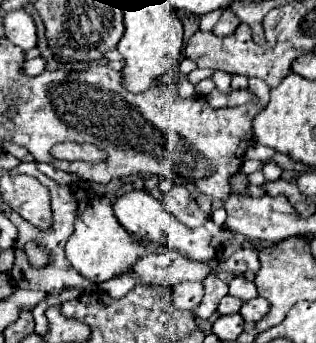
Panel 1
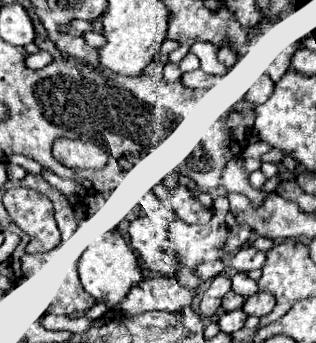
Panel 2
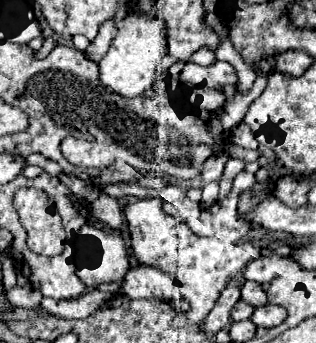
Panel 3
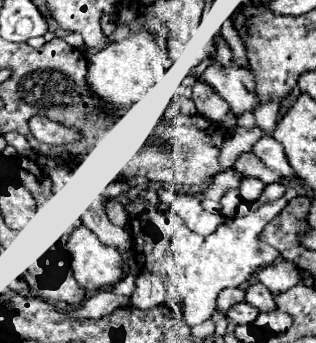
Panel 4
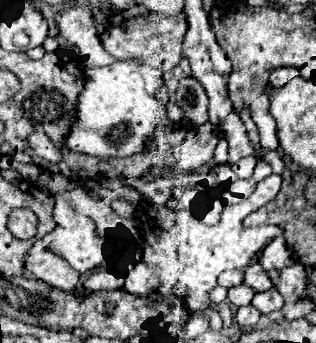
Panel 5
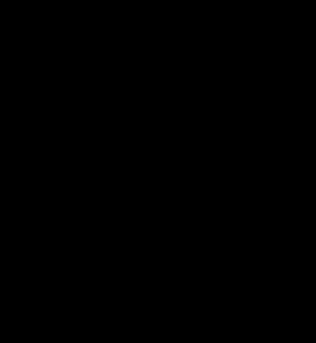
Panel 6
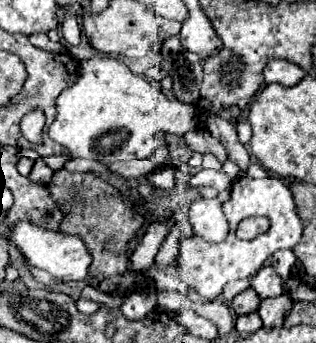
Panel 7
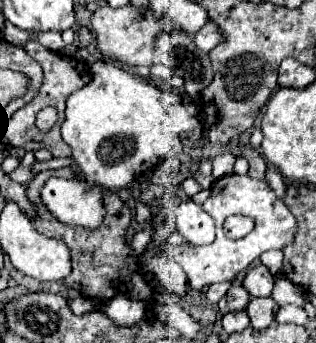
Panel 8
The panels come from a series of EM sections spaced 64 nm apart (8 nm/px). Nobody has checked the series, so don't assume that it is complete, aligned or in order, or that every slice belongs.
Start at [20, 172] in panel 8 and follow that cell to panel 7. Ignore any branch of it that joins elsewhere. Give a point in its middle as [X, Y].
[41, 174]

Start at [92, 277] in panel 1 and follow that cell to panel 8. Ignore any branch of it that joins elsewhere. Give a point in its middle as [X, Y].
[44, 259]

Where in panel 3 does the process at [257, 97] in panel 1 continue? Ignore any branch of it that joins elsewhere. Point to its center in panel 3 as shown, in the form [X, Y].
[232, 113]

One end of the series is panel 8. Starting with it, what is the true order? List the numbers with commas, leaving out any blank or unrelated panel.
8, 7, 5, 4, 3, 2, 1

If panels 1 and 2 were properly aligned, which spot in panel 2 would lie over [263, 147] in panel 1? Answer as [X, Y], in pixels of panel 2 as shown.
[264, 142]

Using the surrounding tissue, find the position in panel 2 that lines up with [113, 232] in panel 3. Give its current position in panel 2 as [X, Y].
[116, 246]

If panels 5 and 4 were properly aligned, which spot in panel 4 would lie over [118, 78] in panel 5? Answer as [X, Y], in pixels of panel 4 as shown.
[117, 63]

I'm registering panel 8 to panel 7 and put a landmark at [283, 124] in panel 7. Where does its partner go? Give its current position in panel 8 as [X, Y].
[296, 125]

